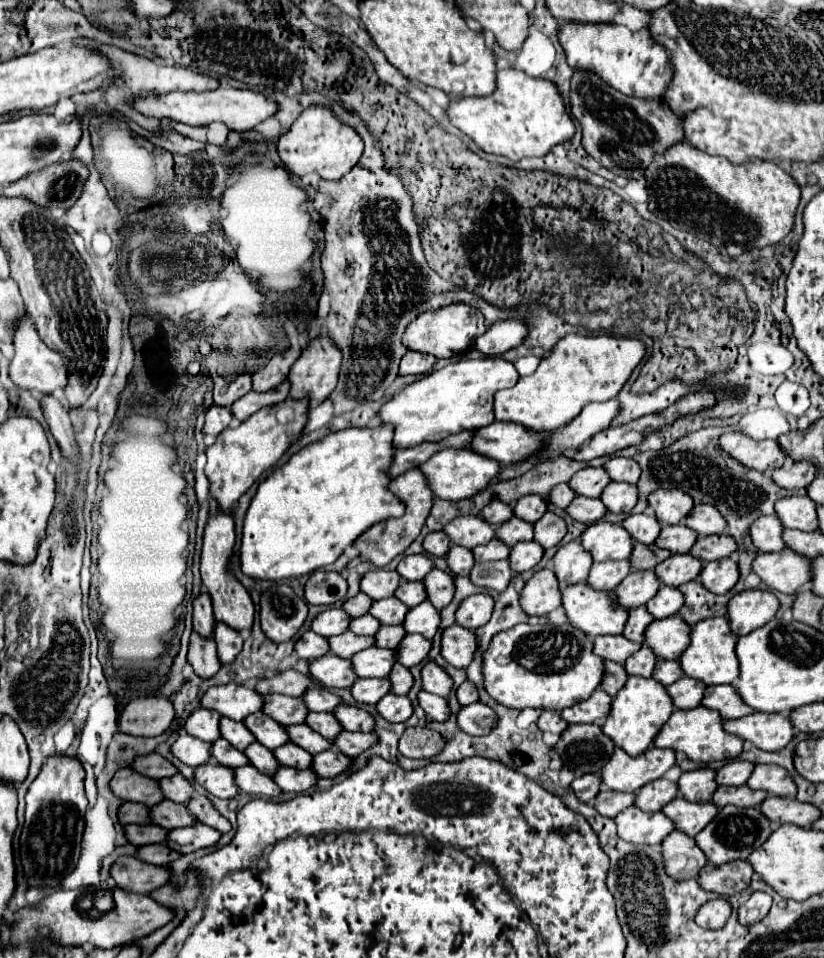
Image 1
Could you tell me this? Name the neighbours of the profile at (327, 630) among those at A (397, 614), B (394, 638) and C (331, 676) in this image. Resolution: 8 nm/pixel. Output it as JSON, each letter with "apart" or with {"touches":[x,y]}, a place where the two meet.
{"A":"apart","B":"apart","C":"apart"}

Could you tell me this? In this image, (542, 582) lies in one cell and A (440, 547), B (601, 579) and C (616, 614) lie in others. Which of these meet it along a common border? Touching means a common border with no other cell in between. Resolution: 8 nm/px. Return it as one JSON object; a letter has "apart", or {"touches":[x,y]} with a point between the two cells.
{"A":"apart","B":"apart","C":{"touches":[561,596]}}

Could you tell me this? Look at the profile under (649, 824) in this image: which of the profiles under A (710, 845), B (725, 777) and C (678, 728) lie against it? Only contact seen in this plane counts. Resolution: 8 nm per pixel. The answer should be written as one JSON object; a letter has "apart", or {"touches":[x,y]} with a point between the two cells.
{"A":"apart","B":"apart","C":"apart"}

